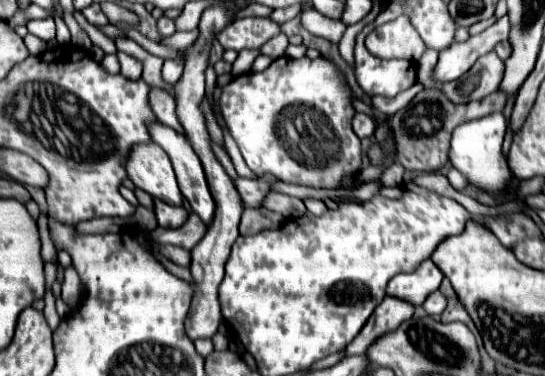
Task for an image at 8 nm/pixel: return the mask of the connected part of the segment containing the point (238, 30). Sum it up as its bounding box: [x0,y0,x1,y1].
[216,18,280,52]

